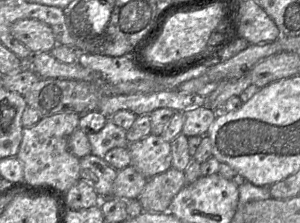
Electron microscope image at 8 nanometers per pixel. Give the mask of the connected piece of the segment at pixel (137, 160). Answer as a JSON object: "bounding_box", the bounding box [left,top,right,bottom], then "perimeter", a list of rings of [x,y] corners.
{"bounding_box":[128,135,172,179],"perimeter":[[[161,135],[147,137],[128,145],[131,165],[147,179],[163,173],[172,167],[170,142]]]}

